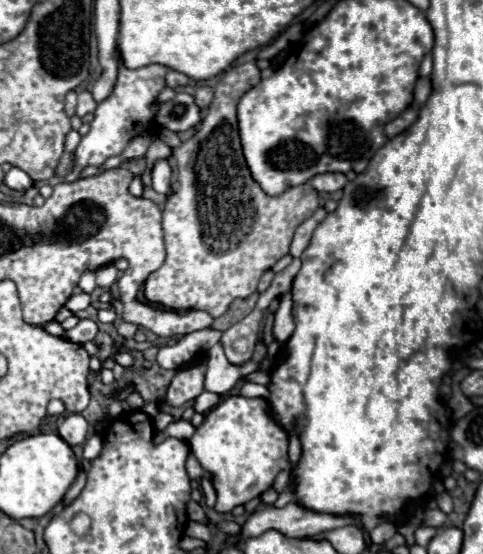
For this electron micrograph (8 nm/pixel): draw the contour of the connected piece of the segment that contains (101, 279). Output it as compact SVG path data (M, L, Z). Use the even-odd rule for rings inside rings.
M106 264L106 266L100 266L96 270L98 288L110 288L116 280L118 280L118 270L116 270L114 264Z

